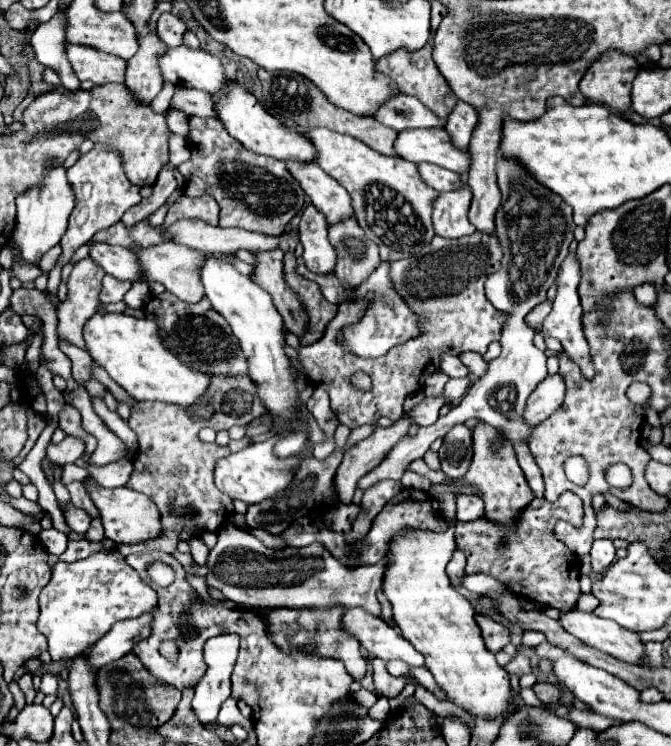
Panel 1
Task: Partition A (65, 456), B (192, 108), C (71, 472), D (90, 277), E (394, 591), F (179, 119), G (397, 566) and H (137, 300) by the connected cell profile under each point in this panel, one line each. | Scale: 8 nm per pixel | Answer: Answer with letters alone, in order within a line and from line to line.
A
B
C
D
E G
F
H

